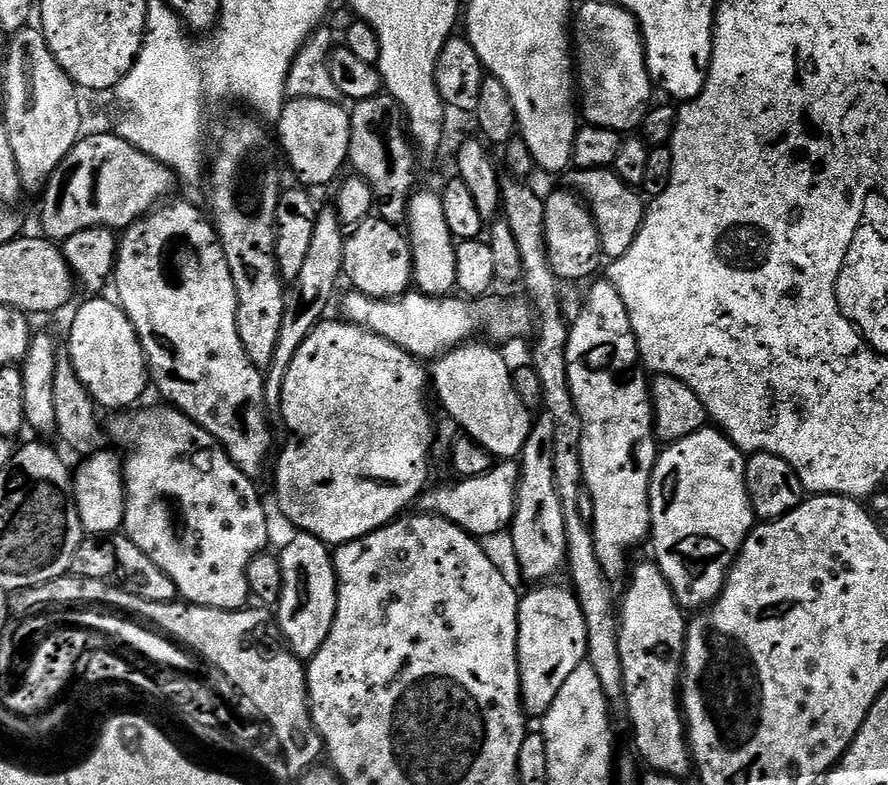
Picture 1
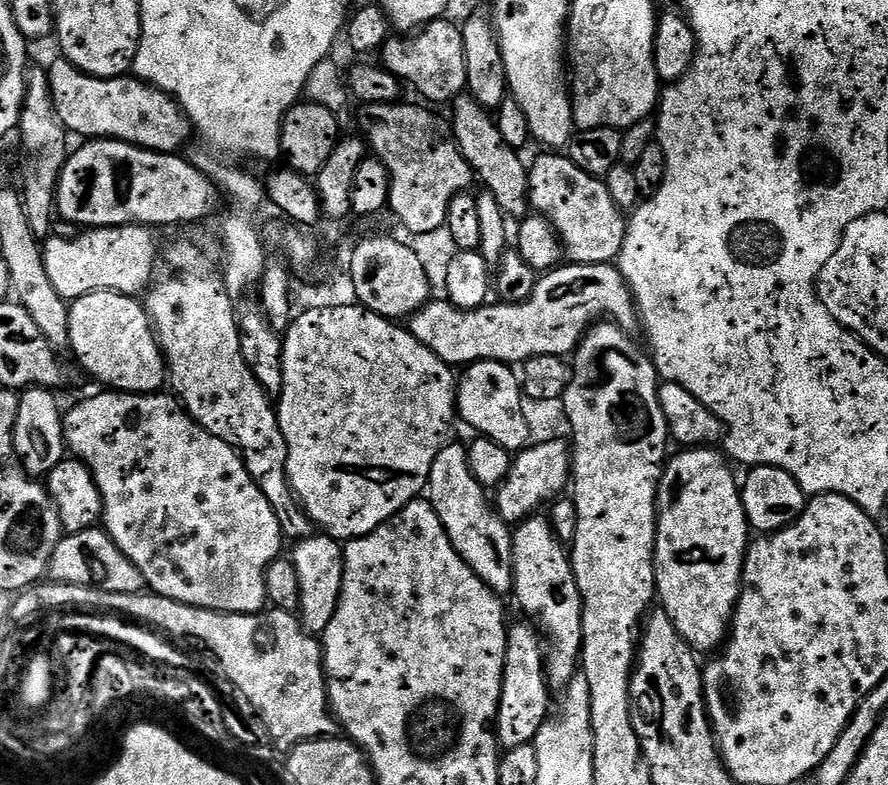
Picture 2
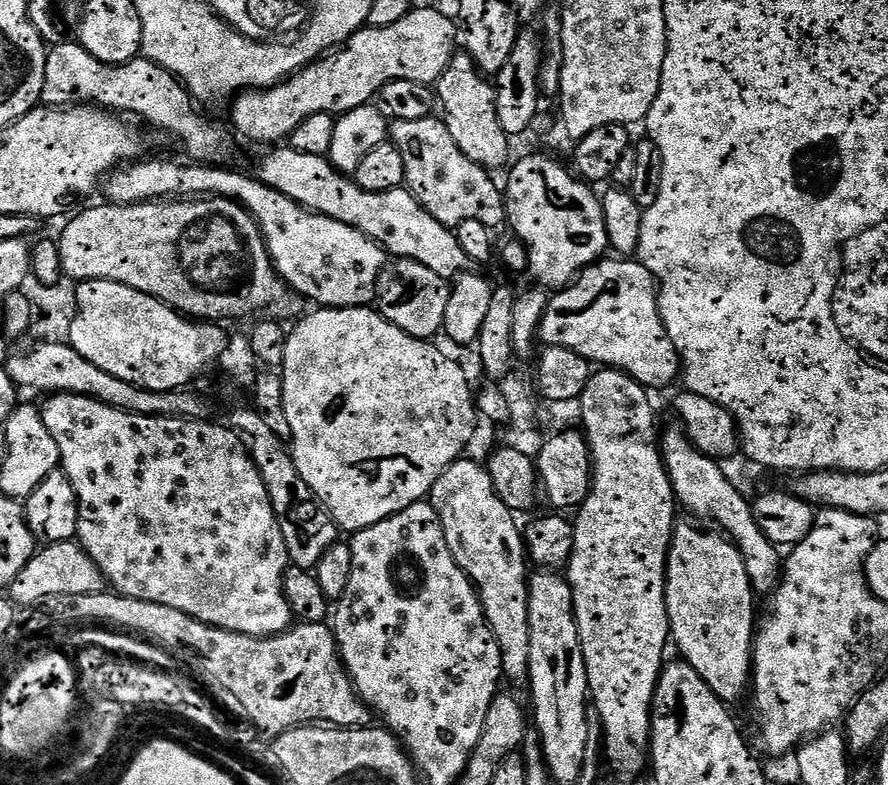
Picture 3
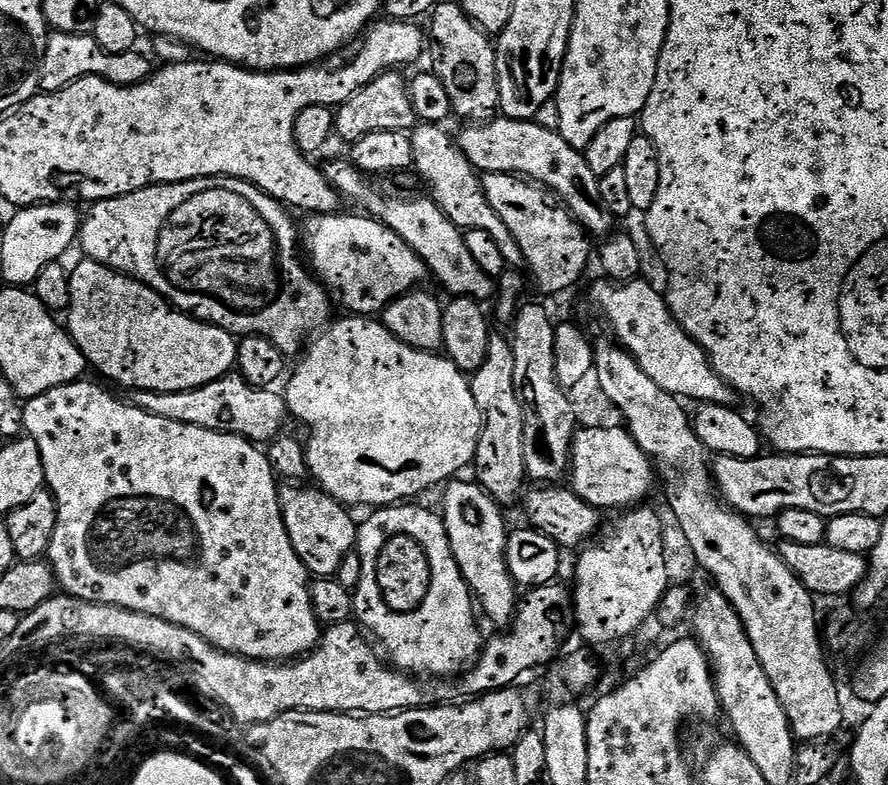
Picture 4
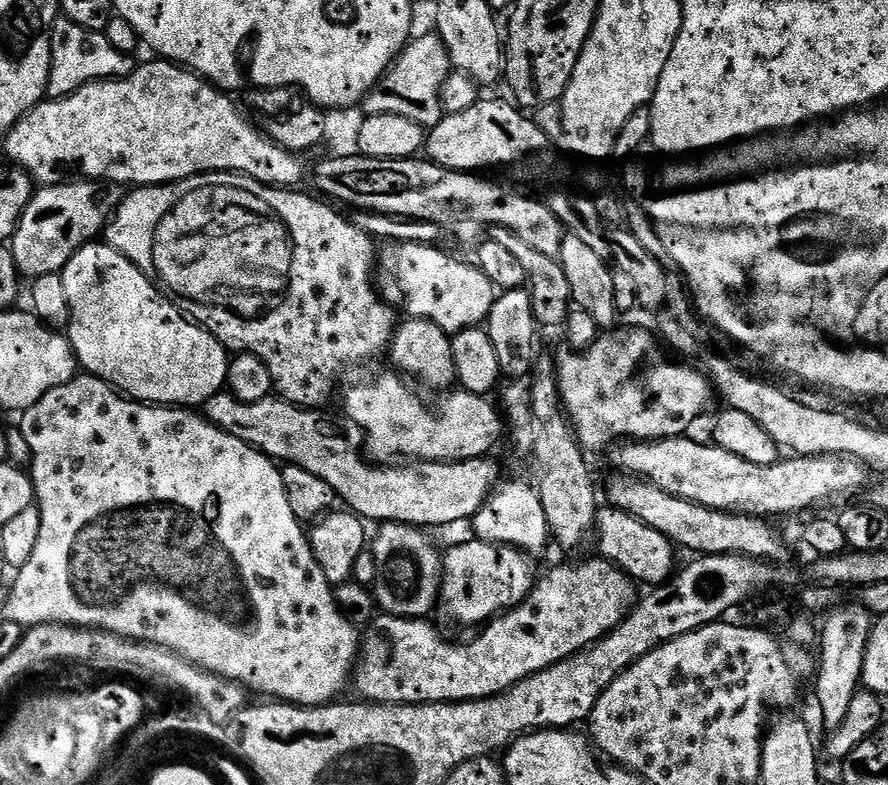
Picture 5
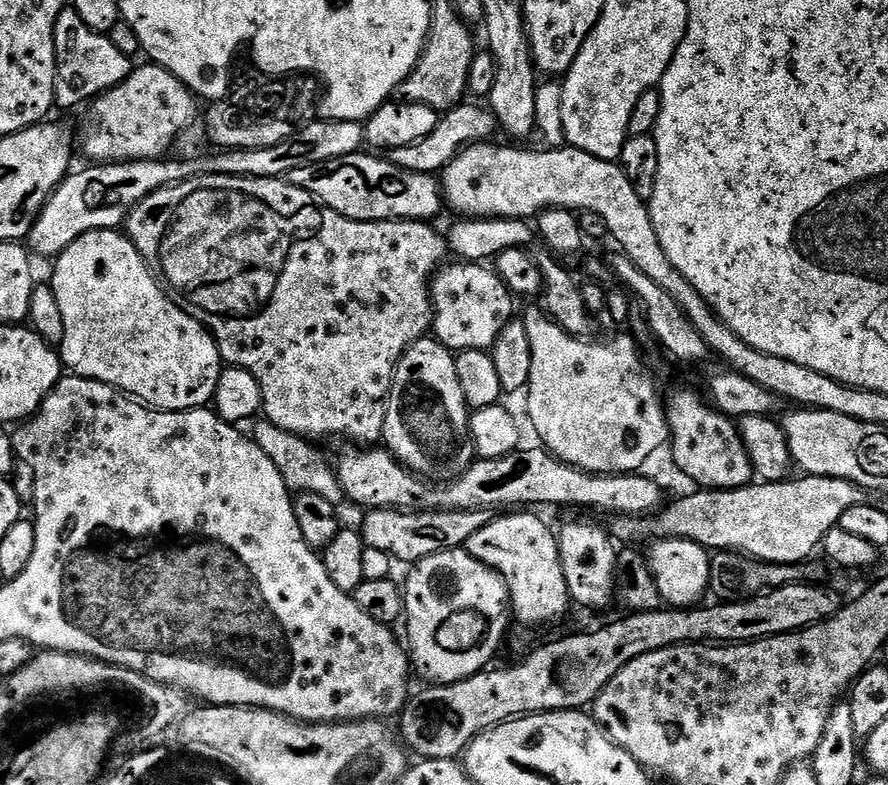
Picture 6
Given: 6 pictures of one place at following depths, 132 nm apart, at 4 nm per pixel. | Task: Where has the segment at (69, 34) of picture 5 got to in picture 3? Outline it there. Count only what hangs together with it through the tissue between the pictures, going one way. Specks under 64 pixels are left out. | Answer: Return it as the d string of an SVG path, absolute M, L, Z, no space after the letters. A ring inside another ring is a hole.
M79 42L53 44L48 48L46 78L42 82L40 99L53 108L95 106L129 117L137 116L150 127L168 132L169 138L182 151L188 152L187 159L192 162L207 162L216 166L228 162L236 152L232 145L233 133L216 120L200 117L196 109L199 107L194 103L191 92L180 83L179 78L143 58L125 64L107 64L94 58L94 54L90 54Z

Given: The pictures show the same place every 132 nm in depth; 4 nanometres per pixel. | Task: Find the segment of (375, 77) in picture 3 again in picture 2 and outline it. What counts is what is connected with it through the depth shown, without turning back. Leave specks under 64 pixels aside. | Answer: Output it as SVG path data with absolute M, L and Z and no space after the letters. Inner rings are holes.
M445 18L425 24L411 38L390 38L384 43L382 55L384 69L394 73L405 85L413 84L417 94L429 100L425 100L429 105L451 105L467 89L464 33Z

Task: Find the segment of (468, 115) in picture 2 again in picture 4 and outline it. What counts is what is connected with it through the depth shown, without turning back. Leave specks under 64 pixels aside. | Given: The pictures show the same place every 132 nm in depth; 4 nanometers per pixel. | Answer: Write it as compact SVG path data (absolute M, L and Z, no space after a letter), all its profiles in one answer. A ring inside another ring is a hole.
M444 2L437 3L436 7L430 13L430 21L432 20L432 32L430 28L430 36L436 39L436 68L434 67L434 74L446 86L446 92L450 94L452 102L452 111L458 117L461 116L464 122L487 122L500 112L500 95L498 94L498 62L496 61L496 44L493 37L484 29L480 28L475 22L464 12L459 3L452 2L452 4L444 4Z

